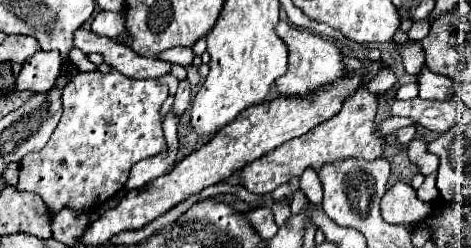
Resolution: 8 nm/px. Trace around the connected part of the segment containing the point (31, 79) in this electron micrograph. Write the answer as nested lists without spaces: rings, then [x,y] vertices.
[[[39,50],[23,64],[17,76],[17,88],[47,92],[53,86],[59,68],[61,68],[61,54],[57,50],[49,50],[49,52]]]

